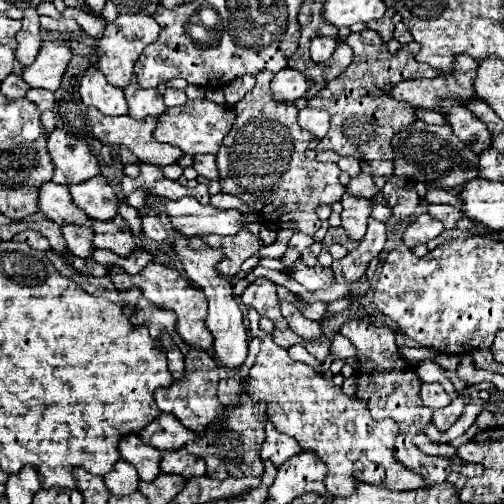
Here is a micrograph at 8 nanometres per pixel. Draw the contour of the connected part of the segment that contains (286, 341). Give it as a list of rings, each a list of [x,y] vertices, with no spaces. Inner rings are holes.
[[[278,316],[278,318],[274,320],[274,326],[276,326],[276,330],[274,330],[272,338],[274,338],[274,342],[276,342],[278,346],[290,348],[290,346],[294,346],[294,344],[304,344],[304,340],[290,330],[288,322],[286,322],[282,316]]]

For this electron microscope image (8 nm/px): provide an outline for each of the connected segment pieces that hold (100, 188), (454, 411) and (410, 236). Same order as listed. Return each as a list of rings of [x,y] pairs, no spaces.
[[[98,174],[92,180],[86,180],[80,184],[70,184],[68,190],[70,190],[74,204],[86,216],[96,218],[96,220],[110,220],[112,216],[116,216],[118,198],[104,176]]]
[[[460,394],[460,396],[456,396],[448,406],[444,406],[444,408],[440,408],[440,410],[434,410],[434,416],[432,416],[432,422],[434,422],[434,426],[438,428],[438,430],[448,430],[458,418],[460,418],[460,414],[464,412],[464,406],[468,404],[468,396],[466,394]]]
[[[420,214],[414,222],[410,222],[410,226],[406,228],[402,240],[408,248],[412,248],[416,244],[426,244],[428,240],[436,238],[442,232],[444,232],[444,226],[438,220],[430,218],[428,214]]]

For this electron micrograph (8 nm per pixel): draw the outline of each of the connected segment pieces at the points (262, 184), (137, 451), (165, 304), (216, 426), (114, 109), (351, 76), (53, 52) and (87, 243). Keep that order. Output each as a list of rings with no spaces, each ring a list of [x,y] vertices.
[[[272,72],[256,74],[256,86],[234,106],[226,104],[226,110],[236,112],[236,118],[216,154],[220,172],[218,182],[222,184],[224,194],[234,194],[242,202],[266,202],[260,216],[268,224],[274,224],[276,228],[294,226],[294,232],[314,234],[322,224],[316,216],[316,208],[340,202],[346,188],[338,180],[340,168],[336,162],[322,164],[306,160],[304,152],[314,136],[296,124],[298,110],[294,104],[280,104],[272,98],[272,76]]]
[[[126,434],[122,436],[120,444],[118,444],[118,450],[120,450],[120,456],[122,460],[130,462],[136,470],[138,470],[138,476],[140,480],[154,480],[158,474],[160,474],[160,452],[148,444],[144,444],[138,434]]]
[[[150,262],[140,274],[130,276],[124,268],[114,266],[110,270],[110,278],[118,290],[128,290],[132,286],[138,286],[142,290],[144,298],[148,298],[152,304],[156,304],[162,310],[172,310],[176,314],[176,332],[188,346],[194,346],[204,352],[212,350],[212,334],[206,328],[204,292],[200,292],[200,288],[196,288],[196,286],[186,286],[186,278],[178,270],[166,268],[164,264],[158,264],[158,262]]]
[[[246,382],[242,384],[244,390],[238,396],[236,406],[226,406],[224,416],[216,422],[208,424],[202,436],[196,436],[184,448],[190,454],[196,454],[206,460],[208,478],[224,480],[228,476],[262,476],[262,462],[260,462],[260,444],[264,442],[264,420],[266,420],[266,402],[254,402],[246,392]]]
[[[94,66],[84,70],[78,92],[86,106],[94,106],[108,116],[120,116],[120,114],[126,114],[126,110],[128,110],[122,88],[112,86],[104,78],[104,74]]]
[[[374,30],[350,34],[344,42],[354,50],[352,64],[344,70],[344,74],[330,80],[326,88],[322,88],[312,100],[308,100],[308,108],[326,110],[332,116],[330,130],[318,142],[316,150],[334,150],[340,156],[354,156],[358,160],[392,160],[390,140],[394,132],[414,122],[416,108],[392,100],[388,96],[388,88],[410,78],[434,78],[438,72],[428,64],[414,60],[414,54],[418,52],[416,42],[404,44],[396,54],[390,54],[382,46],[380,36]]]
[[[44,42],[38,50],[36,60],[22,70],[22,80],[30,88],[46,88],[54,92],[62,82],[62,74],[70,58],[70,48],[60,46],[56,42]]]
[[[64,224],[62,226],[62,236],[68,244],[68,250],[74,256],[88,258],[92,254],[92,228],[88,226],[74,226],[74,224]]]

